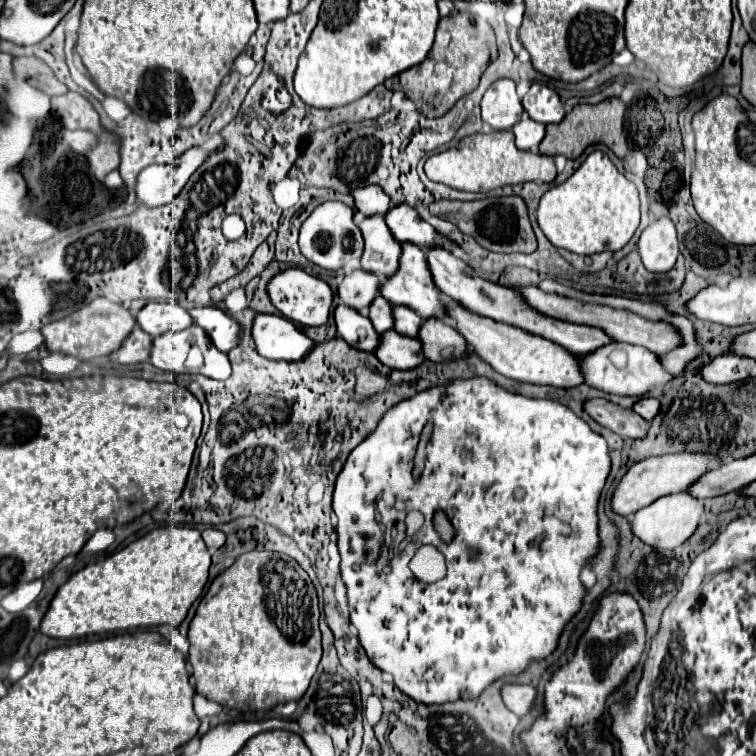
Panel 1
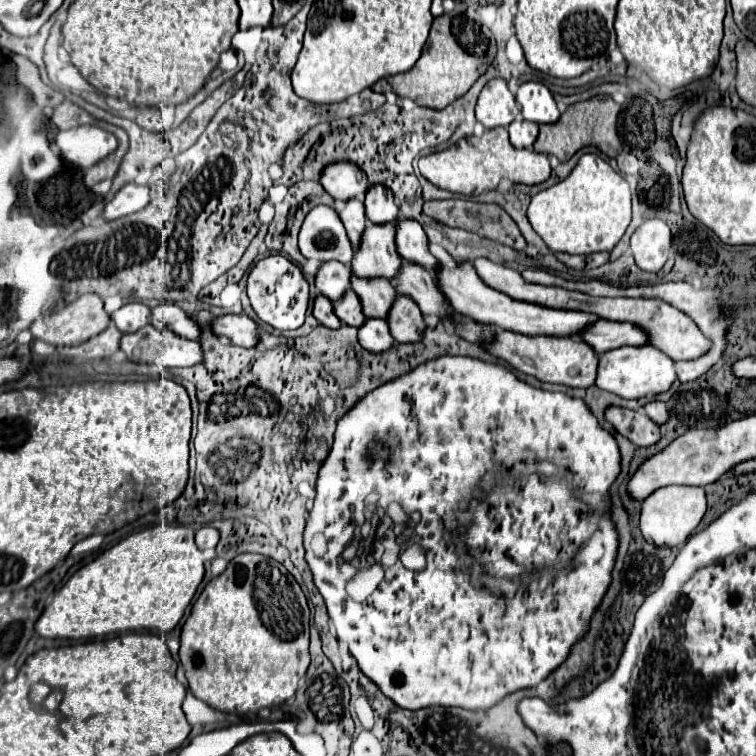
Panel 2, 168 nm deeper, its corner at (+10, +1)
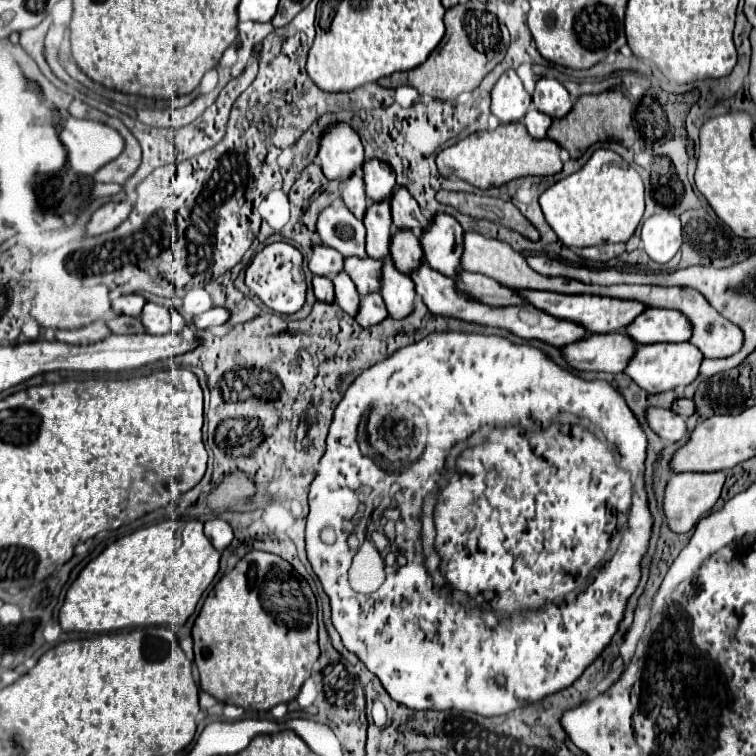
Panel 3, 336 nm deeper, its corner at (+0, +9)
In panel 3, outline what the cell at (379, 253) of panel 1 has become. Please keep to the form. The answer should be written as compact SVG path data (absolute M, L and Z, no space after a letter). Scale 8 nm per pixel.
M356 171L356 175L350 175L344 181L344 189L342 189L342 199L346 203L346 207L358 217L362 219L366 209L368 209L368 197L364 193L364 181L362 181L362 171Z

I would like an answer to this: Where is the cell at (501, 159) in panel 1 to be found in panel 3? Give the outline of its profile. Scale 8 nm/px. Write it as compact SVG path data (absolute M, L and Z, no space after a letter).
M524 123L498 125L494 131L480 131L480 135L470 135L442 149L436 157L436 165L440 175L464 179L480 189L504 185L526 175L556 175L562 171L560 145L552 139L532 139Z

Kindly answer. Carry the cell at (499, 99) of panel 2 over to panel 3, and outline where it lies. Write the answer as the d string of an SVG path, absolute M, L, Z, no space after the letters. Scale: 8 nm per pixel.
M508 69L492 89L492 113L500 123L522 121L532 103L530 93L524 89L514 69Z

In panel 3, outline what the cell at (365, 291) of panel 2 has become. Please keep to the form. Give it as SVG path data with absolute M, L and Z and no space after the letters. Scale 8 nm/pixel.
M344 257L344 271L350 275L360 295L380 289L380 271L382 271L380 261L370 257L364 257L364 259Z

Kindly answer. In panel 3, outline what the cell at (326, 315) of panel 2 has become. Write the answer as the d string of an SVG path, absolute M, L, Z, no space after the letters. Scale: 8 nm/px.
M314 277L312 279L312 289L314 289L316 299L326 301L326 303L332 303L334 301L334 287L332 287L332 281L330 279Z

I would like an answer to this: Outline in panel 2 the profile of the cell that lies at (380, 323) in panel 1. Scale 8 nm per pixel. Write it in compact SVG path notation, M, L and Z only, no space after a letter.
M346 291L344 299L334 305L334 311L338 319L350 327L358 329L362 327L362 323L366 323L366 317L362 315L362 305L358 303L358 295L354 291Z

